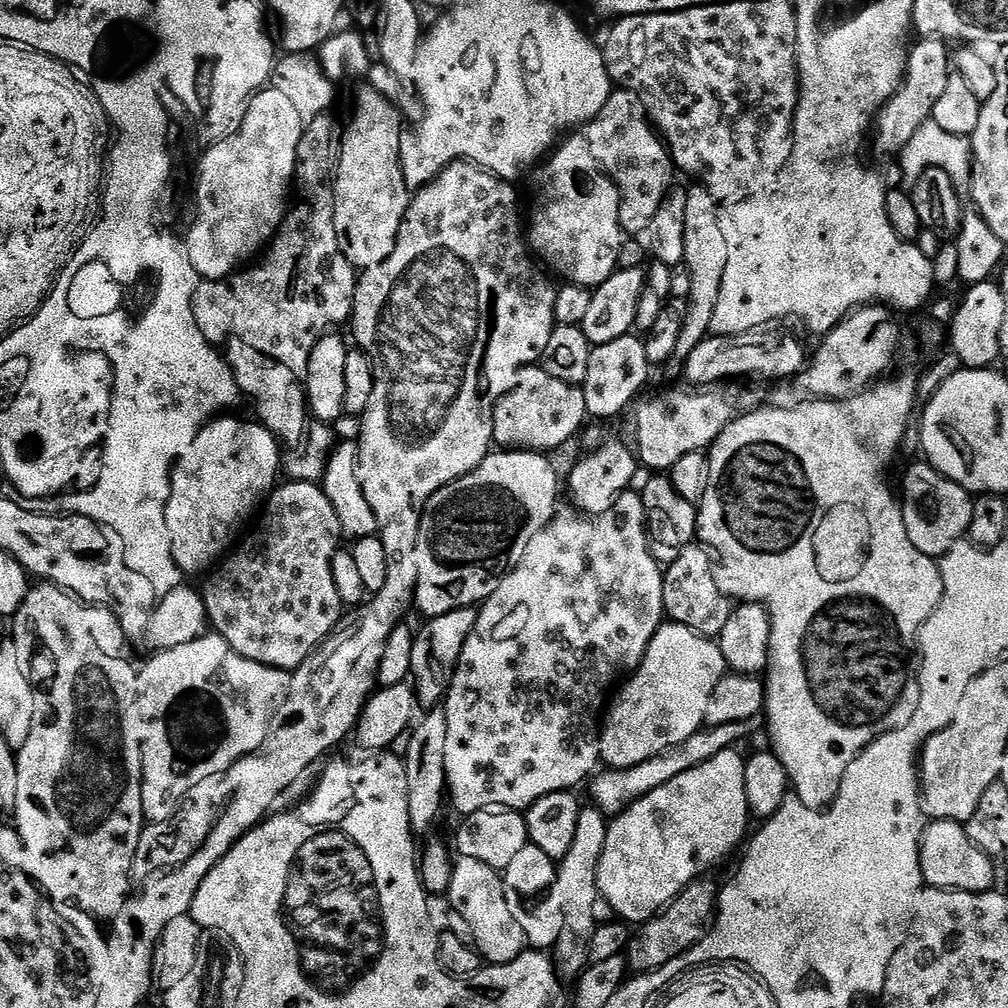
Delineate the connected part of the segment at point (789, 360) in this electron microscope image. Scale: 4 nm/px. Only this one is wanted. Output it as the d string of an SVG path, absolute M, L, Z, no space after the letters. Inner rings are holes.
M708 335L705 340L698 342L690 354L690 358L683 361L684 376L692 386L707 386L721 382L735 381L735 376L749 376L752 380L776 380L772 382L784 382L789 378L797 376L806 367L806 352L804 348L792 336L764 336L761 340L748 340L752 338L737 338L735 336Z

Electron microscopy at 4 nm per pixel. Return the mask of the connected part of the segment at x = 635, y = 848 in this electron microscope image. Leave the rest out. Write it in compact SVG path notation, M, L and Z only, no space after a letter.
M729 750L714 754L710 762L702 762L702 766L694 766L694 770L678 774L678 778L670 778L666 786L650 790L650 794L628 805L609 823L602 862L598 866L598 882L603 903L608 903L620 915L617 917L621 921L632 926L646 923L657 912L664 911L685 888L711 873L708 871L715 864L722 863L736 847L739 849L745 843L749 835L750 813L746 798L745 757L738 753Z

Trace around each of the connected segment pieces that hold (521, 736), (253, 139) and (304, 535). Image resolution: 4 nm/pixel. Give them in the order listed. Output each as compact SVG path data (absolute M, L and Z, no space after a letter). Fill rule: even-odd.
M632 490L625 492L619 502L601 516L587 514L575 516L572 512L557 511L549 524L541 532L534 534L534 538L530 538L530 546L526 546L526 554L520 565L500 579L498 590L494 590L494 594L490 594L490 598L484 601L479 609L476 625L466 638L460 664L456 667L446 697L448 713L446 792L450 797L450 804L460 811L461 817L489 810L527 810L534 802L538 802L538 798L546 798L546 794L579 789L579 784L584 779L587 781L597 771L596 764L601 763L602 717L605 715L610 693L621 683L622 678L639 668L654 634L666 620L662 598L664 589L662 565L659 560L652 557L652 544L644 522L644 497L637 493L635 496L634 493Z
M274 88L268 90L261 89L250 99L247 114L244 115L244 120L239 128L235 132L232 132L231 135L226 136L218 144L218 147L212 150L211 156L208 156L208 159L204 162L203 179L200 181L201 211L200 216L195 222L195 231L192 232L191 254L192 261L195 261L197 268L200 268L200 264L212 264L212 268L204 268L203 275L206 278L210 278L213 282L227 279L243 265L241 264L242 260L250 259L257 251L258 254L271 241L272 237L275 236L277 229L280 228L280 224L284 221L284 215L288 209L288 201L296 175L298 148L301 145L301 138L305 127L306 119L301 116L293 101L288 100L284 94L278 94L278 90Z
M292 480L287 483L288 484L281 483L279 487L267 497L266 503L262 508L262 515L259 517L259 520L261 519L260 525L258 525L252 533L249 531L247 535L239 541L238 549L240 548L240 552L233 551L231 555L207 577L207 579L209 578L208 585L202 588L202 595L204 605L208 611L208 623L214 629L215 635L221 636L233 650L238 654L242 654L242 658L250 658L254 662L265 664L271 668L295 670L303 667L308 657L317 651L318 646L323 645L325 641L332 636L334 629L341 623L342 617L345 615L343 612L346 612L346 605L338 598L338 586L334 586L334 574L332 573L332 560L336 557L337 551L341 547L340 542L342 543L338 511L331 504L330 498L327 497L327 494L319 483L310 480Z

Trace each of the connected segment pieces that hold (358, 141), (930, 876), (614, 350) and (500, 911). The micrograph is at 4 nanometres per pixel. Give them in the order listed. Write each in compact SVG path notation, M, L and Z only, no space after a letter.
M362 89L340 140L334 210L340 248L357 270L373 268L390 258L408 209L410 189L400 161L401 135L399 110L378 89Z
M932 820L925 827L924 837L920 839L920 865L924 871L924 883L929 888L945 888L946 890L954 890L955 892L990 892L997 887L996 884L996 868L993 857L986 855L982 850L978 850L978 846L974 846L974 842L970 842L970 838L966 834L964 824L958 820Z
M629 334L614 338L614 342L595 345L590 354L590 370L582 386L589 417L608 420L619 412L627 413L633 401L645 391L643 388L648 380L648 371L650 365L646 358L646 346L639 335Z
M460 856L452 869L451 896L453 906L472 927L476 938L474 939L476 951L489 965L505 964L523 954L526 950L524 931L520 925L517 909L512 909L513 901L497 869L486 866L474 858Z

